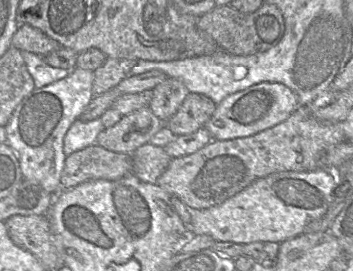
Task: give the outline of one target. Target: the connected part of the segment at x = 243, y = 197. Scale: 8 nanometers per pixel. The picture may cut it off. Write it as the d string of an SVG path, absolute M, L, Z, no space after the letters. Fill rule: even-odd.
M333 169L282 171L255 180L248 187L220 205L191 209L188 230L194 235L209 235L215 242L248 244L282 243L305 232L306 227L321 218L331 203L337 177Z

